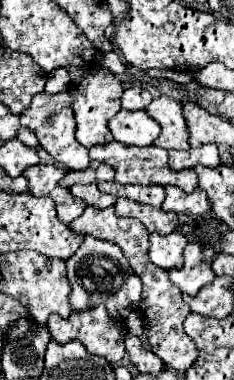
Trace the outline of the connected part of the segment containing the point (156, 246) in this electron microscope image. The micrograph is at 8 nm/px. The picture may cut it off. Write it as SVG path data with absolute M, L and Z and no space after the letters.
M171 232L167 236L149 234L149 260L163 270L181 268L185 244L187 238L179 232Z

